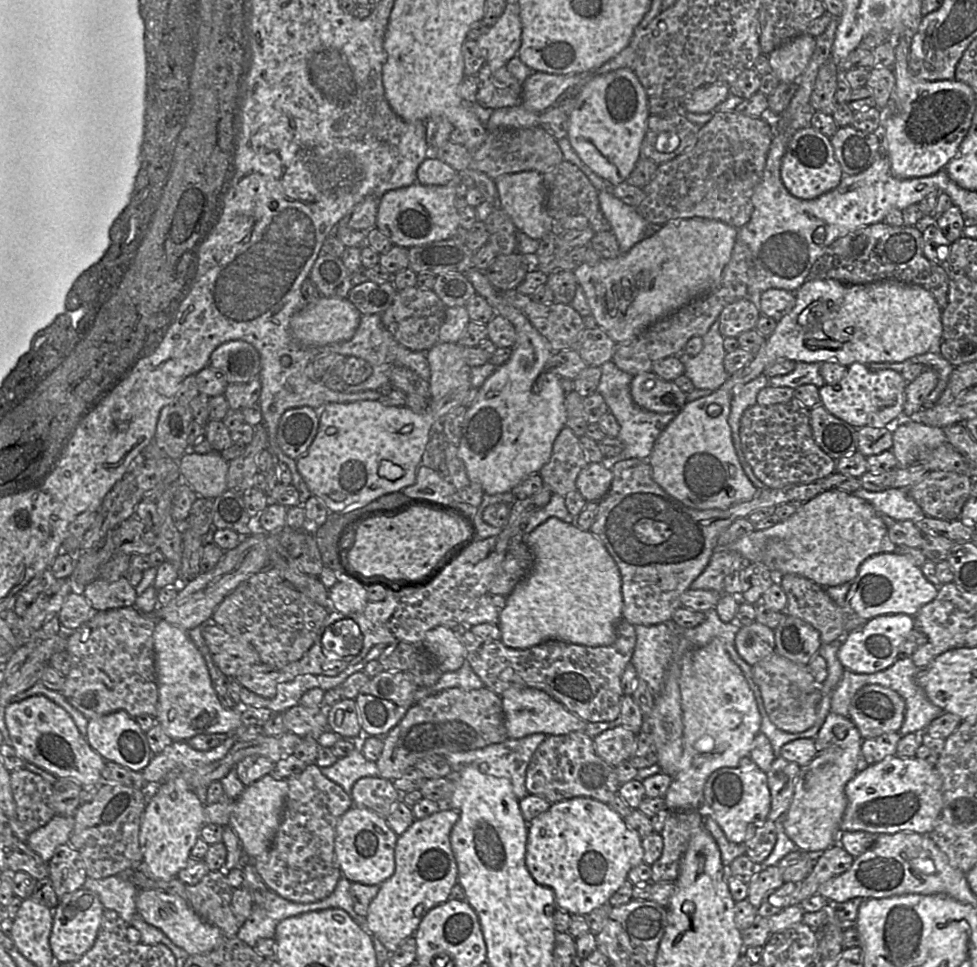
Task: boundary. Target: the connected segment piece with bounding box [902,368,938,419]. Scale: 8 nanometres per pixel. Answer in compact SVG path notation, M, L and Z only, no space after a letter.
M931 368L925 370L905 387L905 400L903 405L903 418L909 418L923 408L923 403L936 387L937 372Z

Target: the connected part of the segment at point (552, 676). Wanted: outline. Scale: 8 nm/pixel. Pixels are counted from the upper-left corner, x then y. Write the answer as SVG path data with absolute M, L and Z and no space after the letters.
M622 619L617 625L617 637L609 646L590 647L547 641L528 649L505 646L501 640L486 641L476 637L466 624L452 629L466 649L466 660L485 687L498 696L512 687L536 688L561 703L585 722L609 722L618 719L621 711L621 676L636 645L634 626Z

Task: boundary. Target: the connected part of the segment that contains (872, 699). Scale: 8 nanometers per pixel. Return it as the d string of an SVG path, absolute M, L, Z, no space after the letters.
M878 684L865 685L854 695L849 718L863 739L899 732L905 717L905 701L894 690Z

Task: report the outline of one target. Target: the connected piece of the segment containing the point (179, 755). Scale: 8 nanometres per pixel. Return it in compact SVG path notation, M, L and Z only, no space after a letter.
M229 736L222 744L206 751L196 750L186 741L173 741L161 753L151 757L141 774L147 783L160 782L178 767L194 767L194 763L208 764L223 758L236 741L235 736Z

